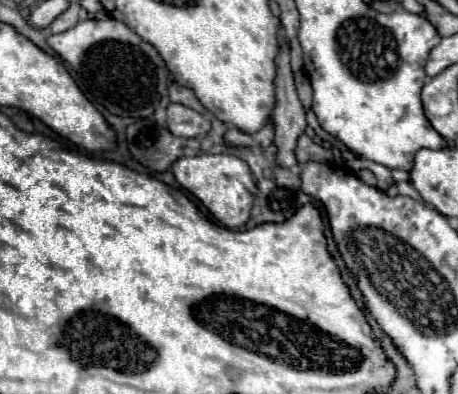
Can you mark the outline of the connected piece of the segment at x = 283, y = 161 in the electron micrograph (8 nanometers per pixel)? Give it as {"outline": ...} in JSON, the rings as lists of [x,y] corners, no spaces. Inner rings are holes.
{"outline":[[[286,47],[280,49],[276,67],[278,67],[278,77],[276,77],[278,103],[272,113],[272,123],[276,129],[274,145],[278,147],[276,163],[280,167],[292,167],[298,163],[294,151],[296,151],[298,137],[306,129],[306,115],[304,115],[304,107],[296,95],[292,71],[290,71],[290,55],[288,55]]]}

